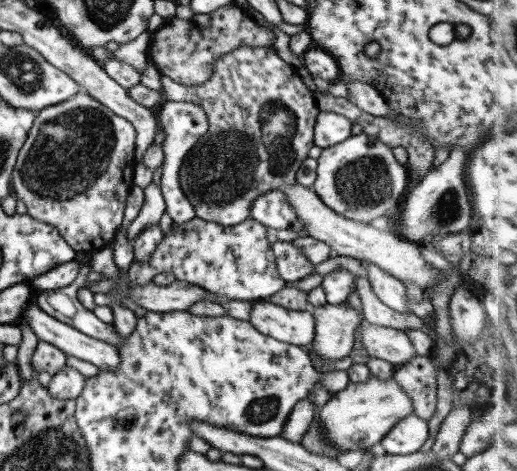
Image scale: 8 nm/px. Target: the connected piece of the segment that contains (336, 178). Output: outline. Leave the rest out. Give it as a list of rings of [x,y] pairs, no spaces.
[[[369,134],[350,135],[346,140],[323,148],[320,157],[317,159],[317,177],[314,181],[313,190],[320,197],[320,200],[329,206],[334,212],[343,217],[368,223],[380,216],[396,212],[400,208],[404,190],[408,186],[408,176],[406,166],[400,165],[394,153],[393,147],[382,142],[376,136]]]

